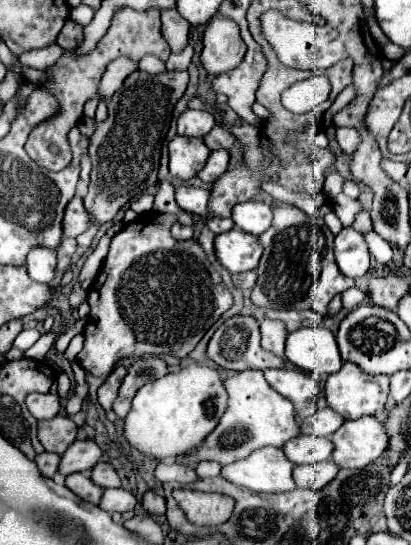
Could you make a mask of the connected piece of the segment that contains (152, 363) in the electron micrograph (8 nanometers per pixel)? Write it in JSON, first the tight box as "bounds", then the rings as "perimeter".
{"bounds":[114,358,168,418],"perimeter":[[[138,358],[128,368],[128,374],[120,386],[120,394],[114,402],[114,412],[120,418],[124,418],[128,414],[128,410],[132,406],[132,398],[140,390],[140,386],[144,386],[146,382],[152,382],[164,374],[168,374],[168,368],[160,358]]]}

